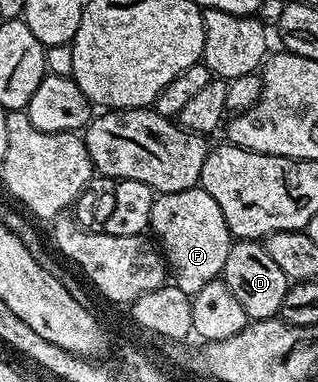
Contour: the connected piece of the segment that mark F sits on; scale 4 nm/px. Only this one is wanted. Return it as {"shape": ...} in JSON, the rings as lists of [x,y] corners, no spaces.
{"shape":[[[201,186],[159,194],[152,205],[149,230],[158,234],[161,254],[173,278],[174,275],[178,278],[176,286],[186,295],[193,297],[208,281],[221,276],[232,236],[220,213],[220,205]]]}

